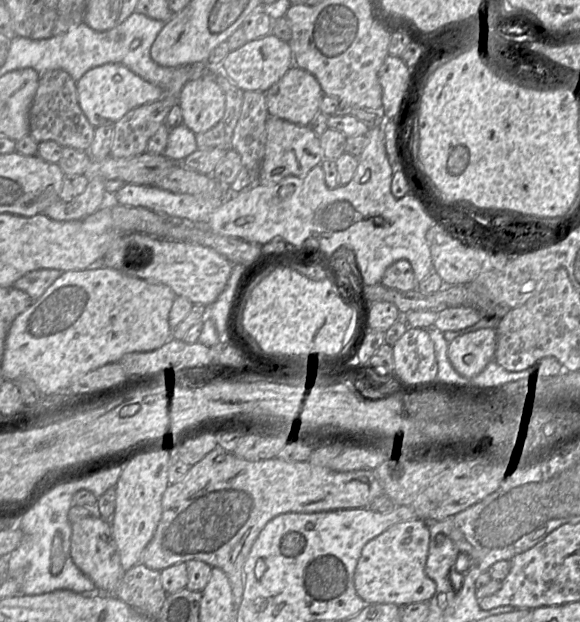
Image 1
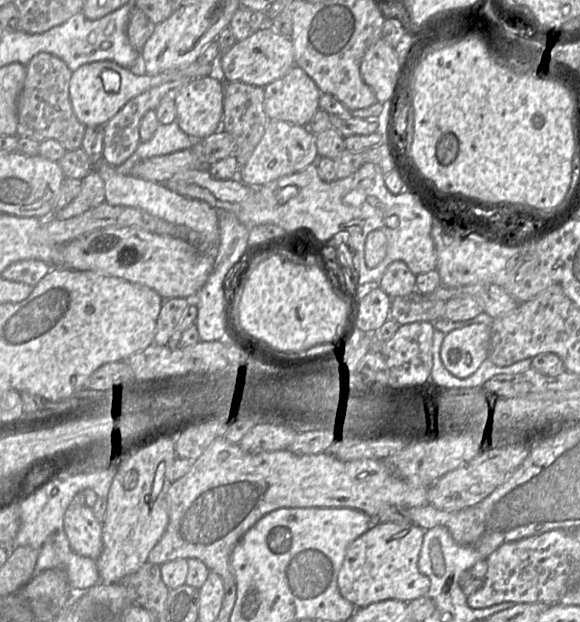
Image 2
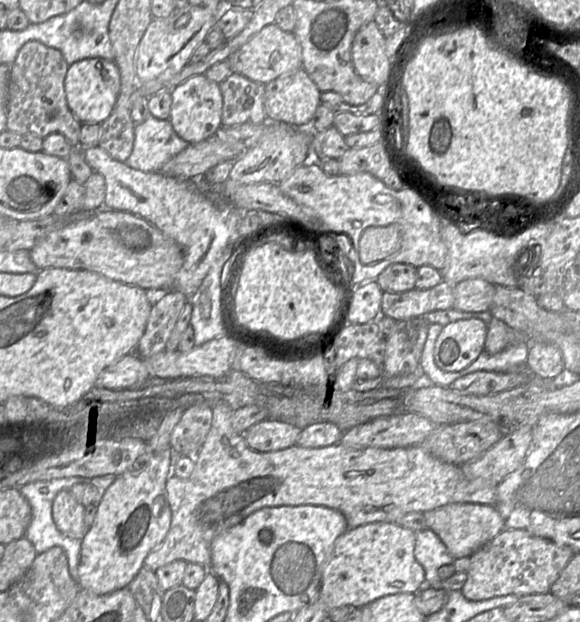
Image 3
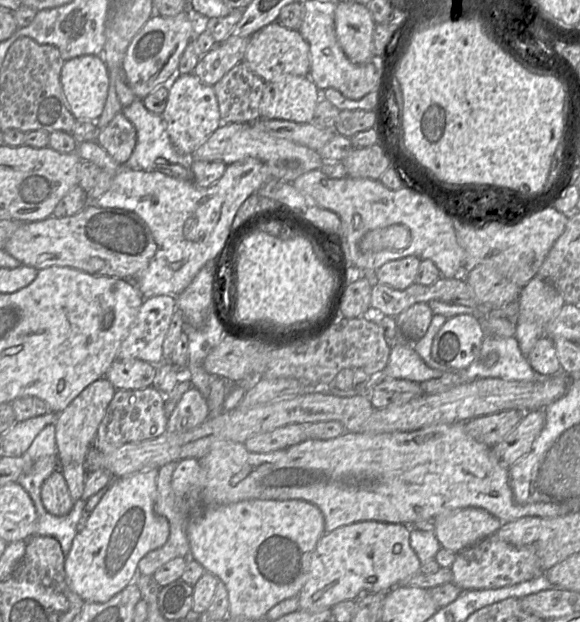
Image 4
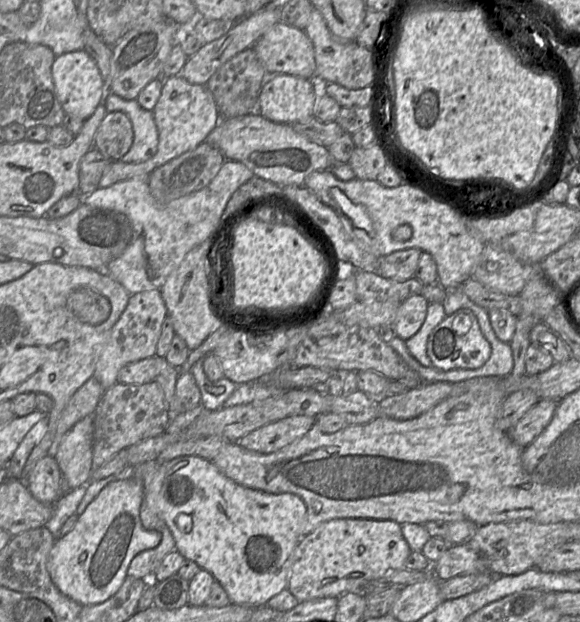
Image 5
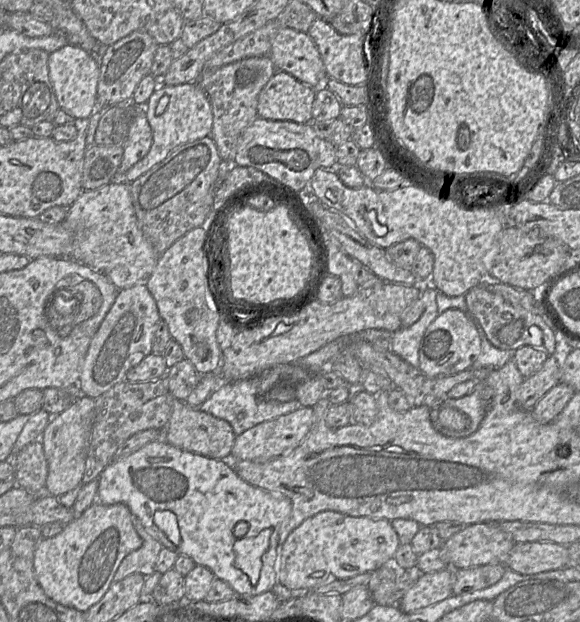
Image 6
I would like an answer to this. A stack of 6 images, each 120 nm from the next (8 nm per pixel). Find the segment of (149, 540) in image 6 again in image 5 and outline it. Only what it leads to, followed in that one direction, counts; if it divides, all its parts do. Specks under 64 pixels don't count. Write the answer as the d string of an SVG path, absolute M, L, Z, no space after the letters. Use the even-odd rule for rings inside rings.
M154 513L152 516L150 515L150 519L151 528L147 530L160 532L162 534L161 542L157 547L145 550L132 559L127 570L127 577L149 579L163 558L176 549L174 538L166 523Z

